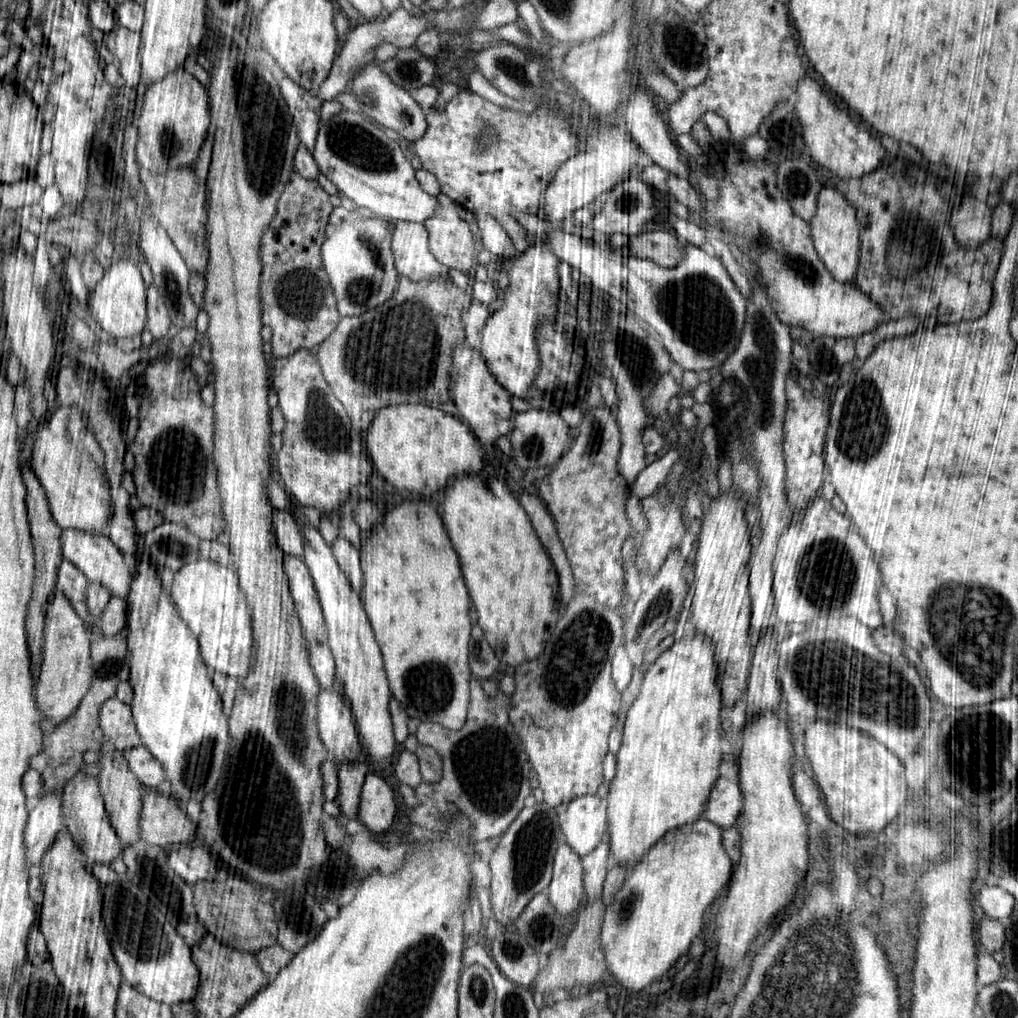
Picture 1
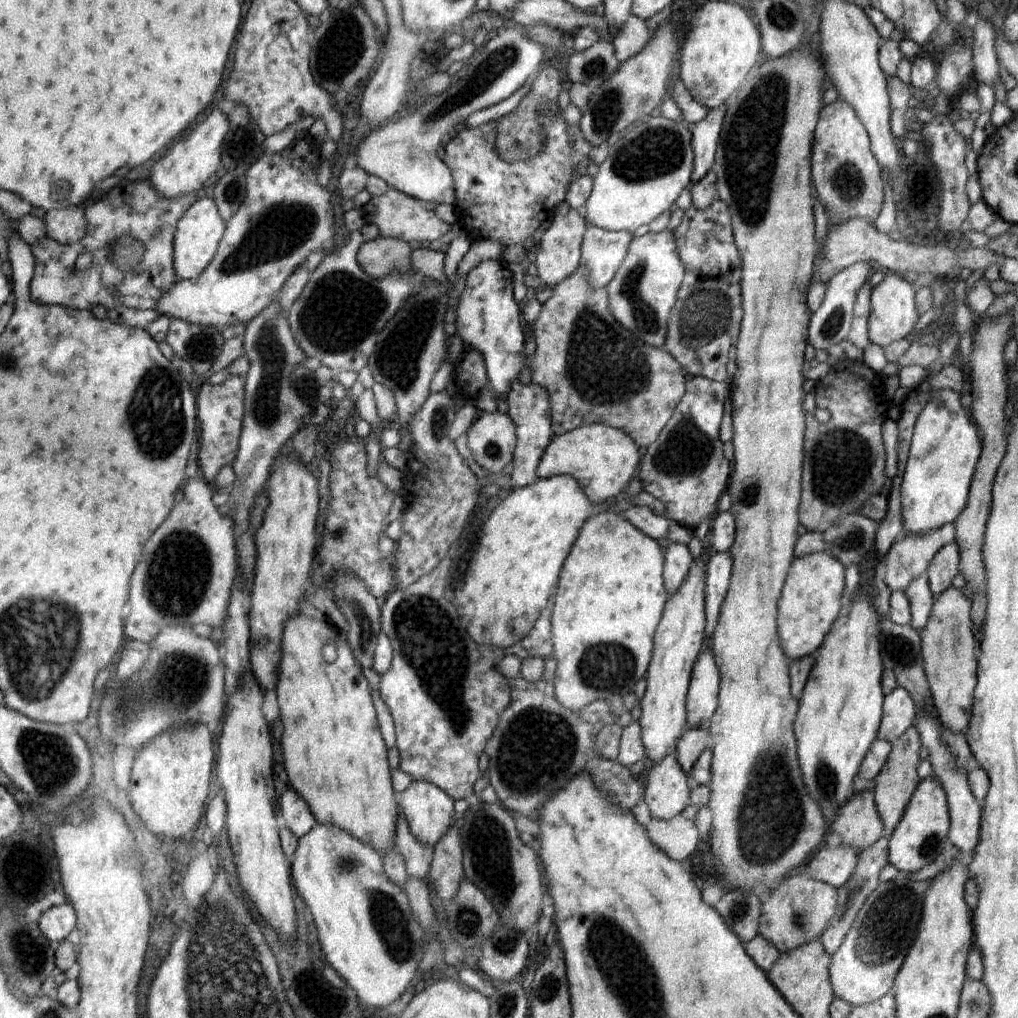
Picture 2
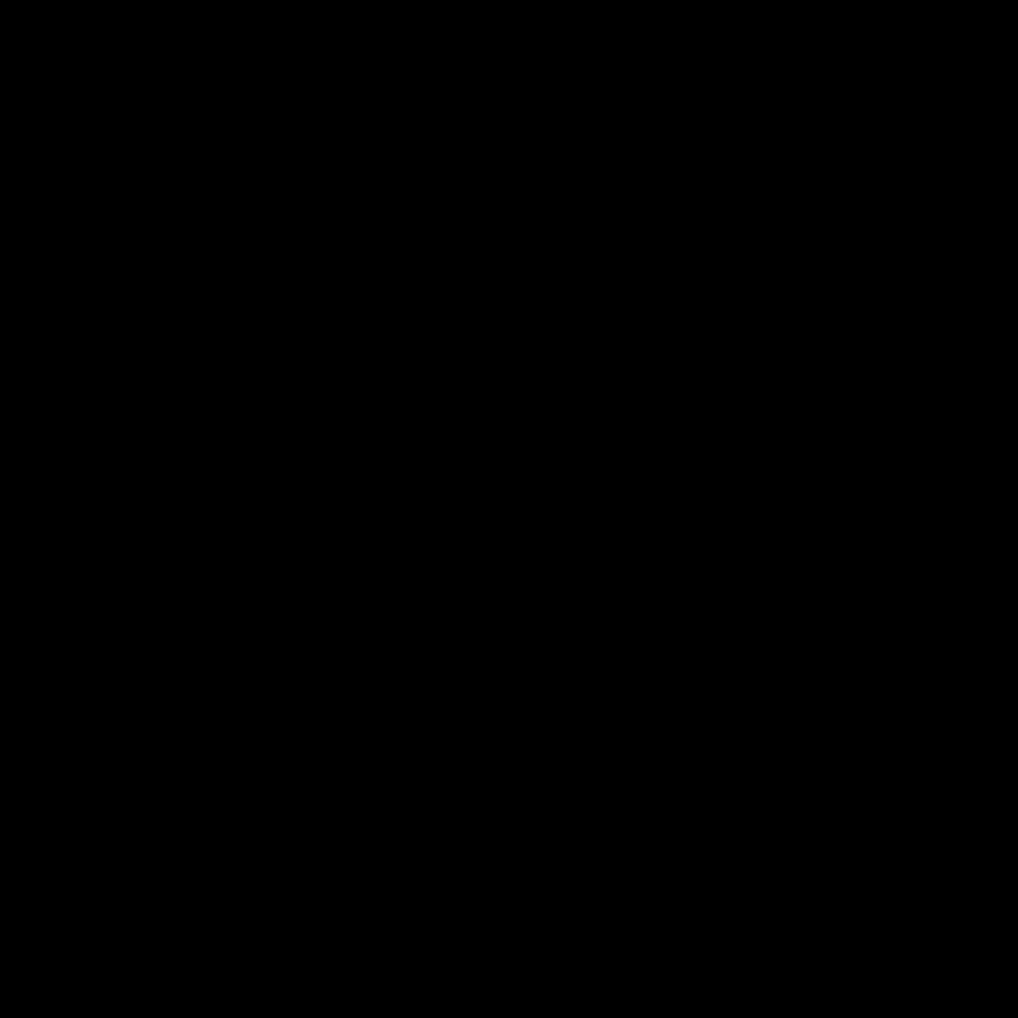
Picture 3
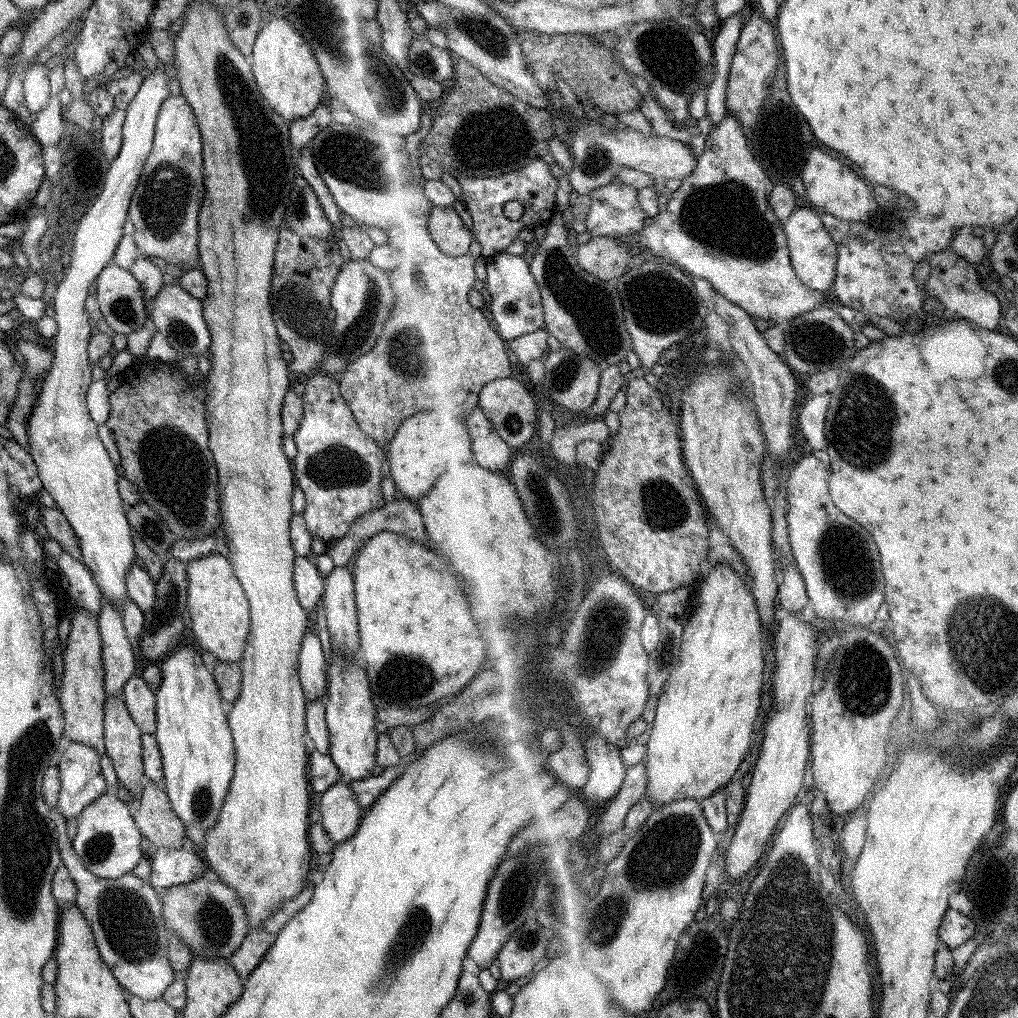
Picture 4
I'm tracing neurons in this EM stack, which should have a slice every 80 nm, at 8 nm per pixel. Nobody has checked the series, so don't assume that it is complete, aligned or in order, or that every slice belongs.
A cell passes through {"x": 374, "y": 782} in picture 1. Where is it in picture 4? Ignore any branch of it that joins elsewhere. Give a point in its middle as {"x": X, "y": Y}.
{"x": 340, "y": 811}

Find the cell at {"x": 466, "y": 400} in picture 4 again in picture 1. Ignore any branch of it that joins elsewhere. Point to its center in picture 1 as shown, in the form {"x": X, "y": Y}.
{"x": 395, "y": 354}

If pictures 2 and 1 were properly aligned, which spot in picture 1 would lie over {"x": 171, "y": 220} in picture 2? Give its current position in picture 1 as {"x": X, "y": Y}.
{"x": 859, "y": 216}

